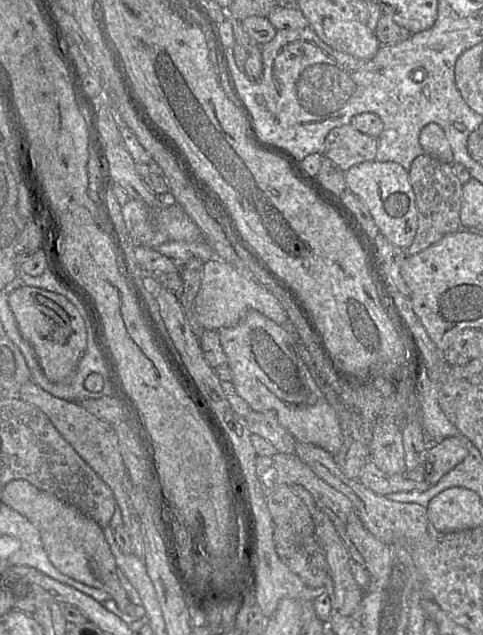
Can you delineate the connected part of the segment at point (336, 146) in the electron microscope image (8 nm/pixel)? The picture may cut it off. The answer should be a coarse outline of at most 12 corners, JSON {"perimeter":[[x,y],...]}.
{"perimeter":[[349,123],[330,130],[322,156],[346,172],[374,160],[377,138]]}

